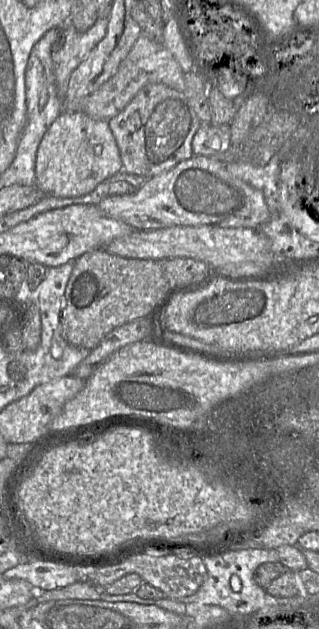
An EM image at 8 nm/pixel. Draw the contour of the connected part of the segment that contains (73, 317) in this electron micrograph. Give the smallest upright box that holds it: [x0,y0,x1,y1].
[62,249,170,351]

